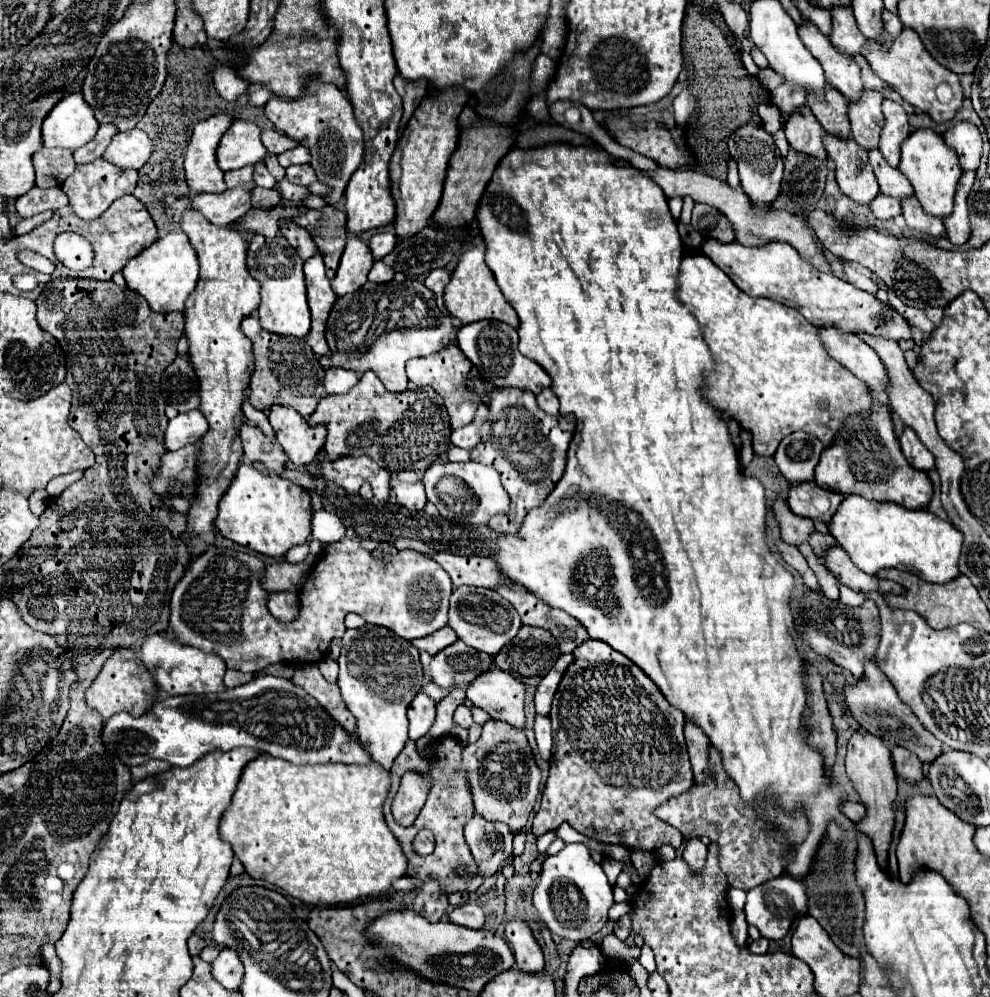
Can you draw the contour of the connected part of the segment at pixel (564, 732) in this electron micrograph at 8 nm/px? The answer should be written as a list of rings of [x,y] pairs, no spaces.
[[[591,638],[579,644],[573,656],[575,660],[563,674],[549,714],[555,728],[553,758],[541,808],[533,820],[533,834],[541,836],[567,822],[577,832],[603,844],[643,850],[657,850],[663,844],[671,844],[677,850],[683,842],[683,834],[671,824],[659,820],[655,808],[669,798],[689,792],[693,786],[693,772],[683,738],[683,714],[663,698],[655,682],[641,672],[639,666],[609,644]]]

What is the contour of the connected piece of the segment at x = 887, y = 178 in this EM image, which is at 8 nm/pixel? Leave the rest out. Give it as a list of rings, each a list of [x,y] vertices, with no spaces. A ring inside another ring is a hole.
[[[879,150],[869,152],[869,162],[871,162],[875,178],[879,182],[880,192],[883,192],[885,196],[893,196],[893,198],[899,198],[899,200],[913,196],[913,188],[911,188],[909,180],[897,168],[891,168],[883,160]]]

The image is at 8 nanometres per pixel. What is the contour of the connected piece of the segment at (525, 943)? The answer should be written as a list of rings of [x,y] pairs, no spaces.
[[[515,916],[505,926],[505,940],[509,942],[515,964],[523,972],[541,972],[543,970],[543,952],[539,942],[533,936],[533,930],[529,928],[529,922],[525,918]]]

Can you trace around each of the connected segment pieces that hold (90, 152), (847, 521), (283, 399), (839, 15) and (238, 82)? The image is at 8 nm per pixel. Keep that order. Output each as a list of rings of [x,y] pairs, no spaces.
[[[101,124],[97,136],[95,136],[89,144],[85,144],[85,146],[81,146],[81,148],[77,148],[77,150],[73,152],[75,162],[77,162],[77,164],[87,164],[87,162],[93,162],[93,160],[101,158],[103,152],[107,150],[111,138],[113,138],[117,132],[119,132],[119,130],[117,130],[113,124]]]
[[[845,496],[843,504],[829,522],[829,530],[837,544],[847,550],[853,564],[867,574],[877,574],[883,568],[909,570],[925,582],[945,584],[955,580],[959,572],[959,556],[963,534],[947,520],[941,520],[929,510],[909,510],[899,504],[869,502],[861,496]]]
[[[255,314],[243,318],[241,330],[253,342],[253,354],[255,354],[255,370],[249,384],[249,402],[257,410],[265,410],[273,404],[293,406],[301,416],[307,418],[315,410],[319,398],[325,394],[323,390],[325,370],[321,368],[317,354],[309,348],[309,344],[303,338],[295,336],[285,338],[263,330]]]
[[[833,8],[831,14],[833,14],[833,32],[829,36],[831,44],[847,56],[859,56],[867,40],[859,32],[853,12],[849,8]]]
[[[221,62],[215,64],[213,80],[215,80],[217,92],[219,92],[225,100],[229,100],[229,102],[233,102],[239,94],[243,94],[245,86],[247,86],[247,82],[237,76],[235,68],[229,68],[227,64],[221,64]]]

